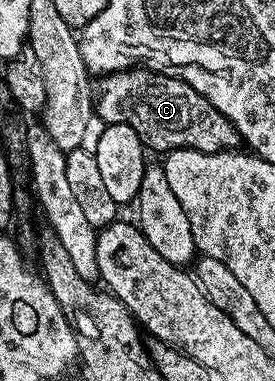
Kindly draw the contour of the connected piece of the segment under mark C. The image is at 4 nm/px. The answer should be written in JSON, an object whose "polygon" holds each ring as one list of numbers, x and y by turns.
{"polygon":[[143,68,103,75,94,86,94,114,107,124,130,124,149,151,201,150,203,154,217,154,220,150,235,151,242,142,230,119,190,84]]}

